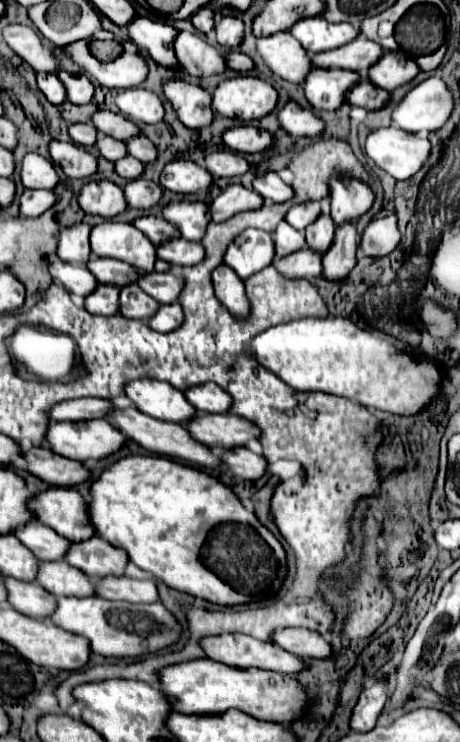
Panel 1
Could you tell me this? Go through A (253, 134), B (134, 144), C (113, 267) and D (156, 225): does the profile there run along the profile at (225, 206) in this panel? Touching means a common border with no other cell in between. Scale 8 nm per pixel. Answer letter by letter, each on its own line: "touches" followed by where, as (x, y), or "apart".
A: apart
B: apart
C: apart
D: apart

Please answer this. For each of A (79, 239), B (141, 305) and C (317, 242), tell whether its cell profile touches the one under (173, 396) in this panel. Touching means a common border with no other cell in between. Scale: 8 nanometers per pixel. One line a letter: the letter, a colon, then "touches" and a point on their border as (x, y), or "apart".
A: apart
B: apart
C: apart

